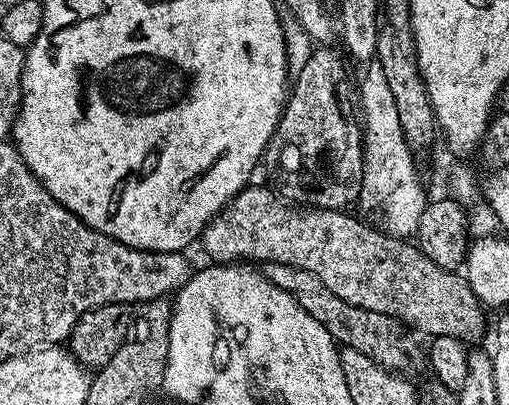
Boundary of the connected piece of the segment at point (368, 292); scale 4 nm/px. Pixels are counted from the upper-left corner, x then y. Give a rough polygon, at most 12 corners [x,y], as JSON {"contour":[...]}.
{"contour":[[247,185],[203,229],[219,264],[313,272],[431,338],[482,336],[466,277],[351,212]]}

